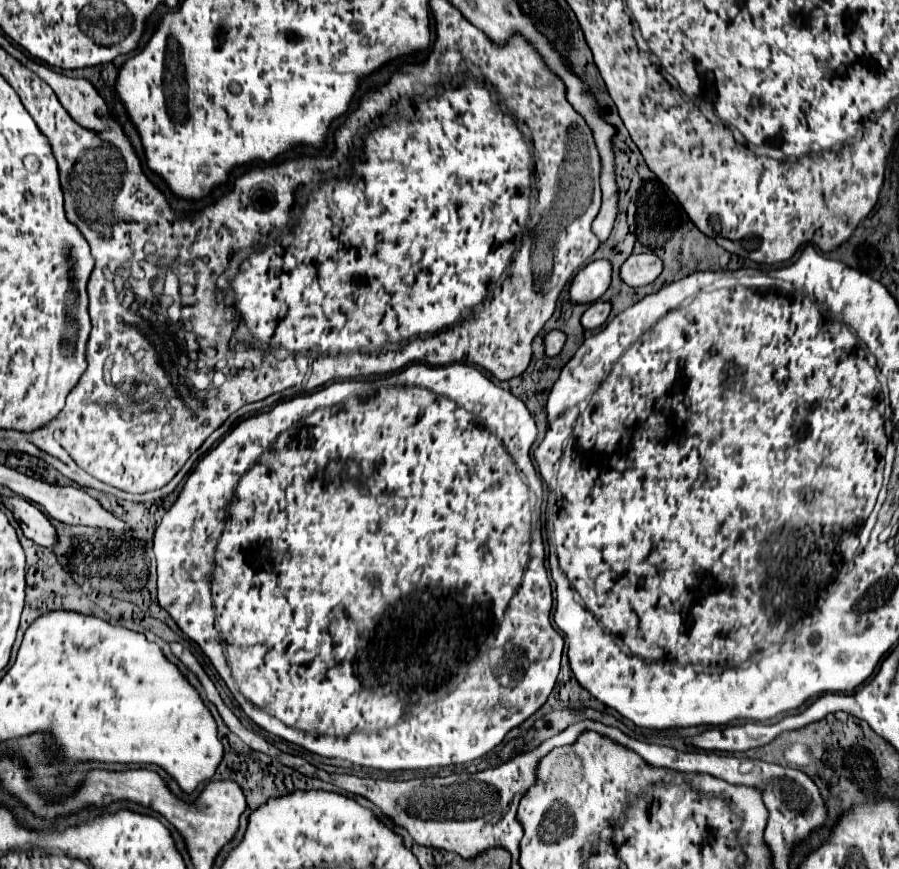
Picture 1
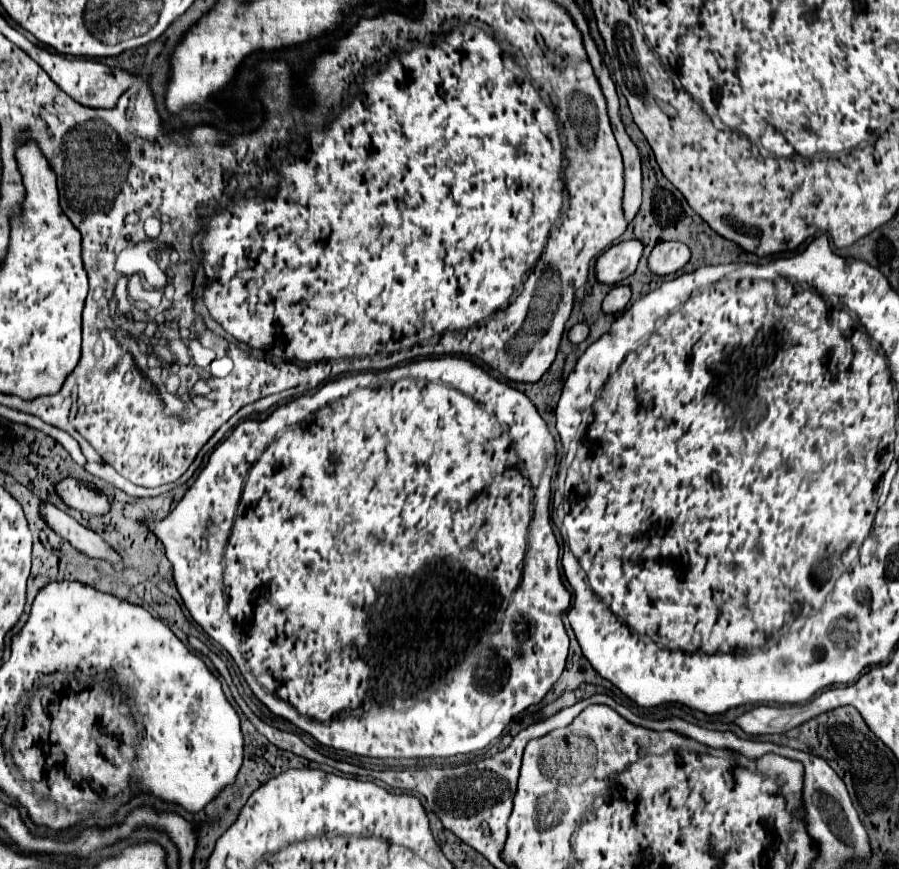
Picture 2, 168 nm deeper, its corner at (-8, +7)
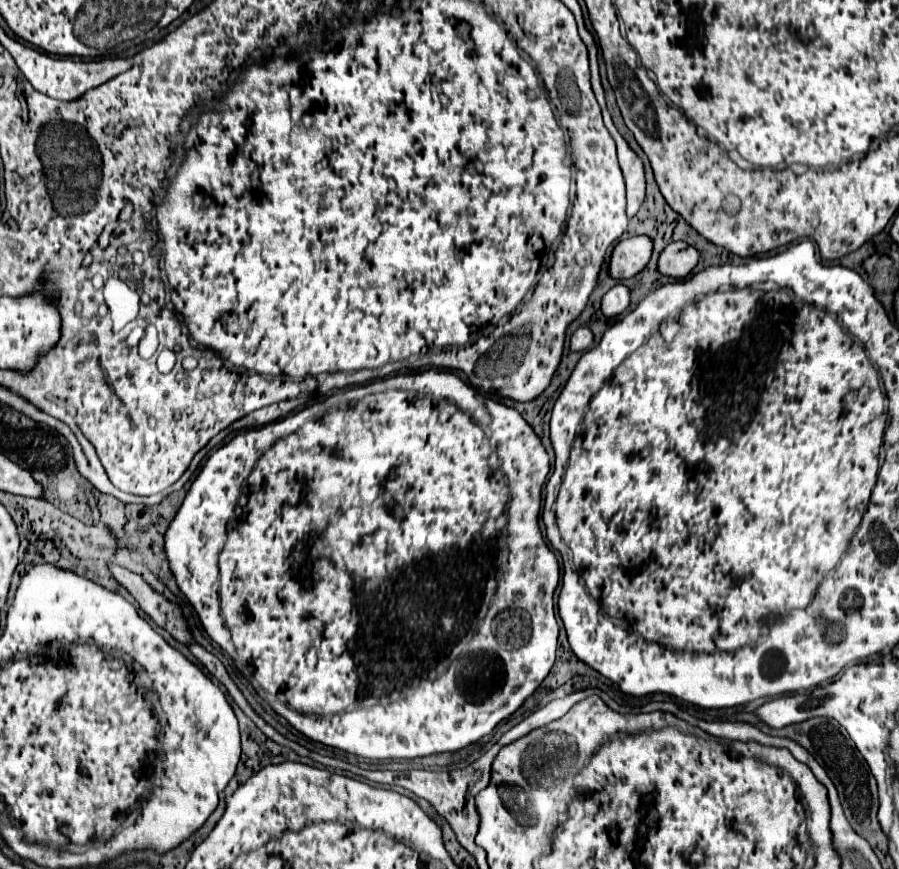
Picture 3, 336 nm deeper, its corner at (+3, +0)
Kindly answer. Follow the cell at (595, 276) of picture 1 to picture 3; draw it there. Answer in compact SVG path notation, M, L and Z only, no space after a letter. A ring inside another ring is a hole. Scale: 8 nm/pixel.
M630 236L620 240L610 258L610 276L616 280L626 280L636 276L646 268L654 250L650 236Z

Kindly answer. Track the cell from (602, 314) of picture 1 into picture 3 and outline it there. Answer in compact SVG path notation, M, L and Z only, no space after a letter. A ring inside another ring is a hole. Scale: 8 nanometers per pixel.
M616 284L602 298L602 312L606 316L618 316L628 308L628 304L630 304L630 288L624 284Z

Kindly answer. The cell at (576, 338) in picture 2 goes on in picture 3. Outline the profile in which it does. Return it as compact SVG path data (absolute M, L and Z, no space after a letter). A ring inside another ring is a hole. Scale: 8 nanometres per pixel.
M578 328L570 338L570 348L576 352L588 350L592 344L594 344L594 334L590 328Z

